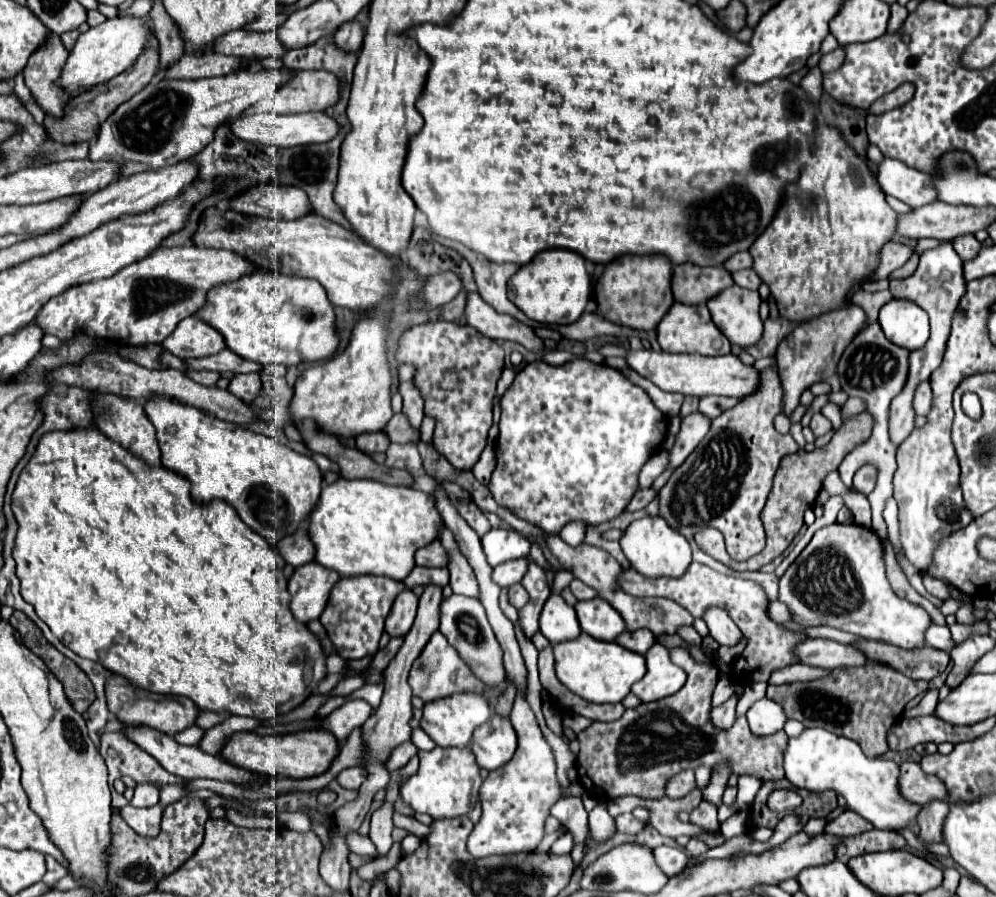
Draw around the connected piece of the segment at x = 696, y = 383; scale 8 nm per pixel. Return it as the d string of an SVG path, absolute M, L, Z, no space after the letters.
M630 350L626 354L626 362L632 370L636 370L644 378L652 378L652 382L666 390L666 392L680 392L684 396L736 396L742 398L746 392L754 390L758 384L758 372L754 366L744 366L738 356L698 356L698 354L670 354L670 352L656 352L656 350Z

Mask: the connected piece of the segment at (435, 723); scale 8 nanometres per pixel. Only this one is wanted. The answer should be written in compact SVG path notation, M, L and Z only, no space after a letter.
M458 694L458 696L448 696L446 700L434 700L434 704L424 704L422 712L424 714L420 726L424 728L424 732L438 746L456 746L456 748L468 748L474 730L486 724L494 714L488 700L478 694Z

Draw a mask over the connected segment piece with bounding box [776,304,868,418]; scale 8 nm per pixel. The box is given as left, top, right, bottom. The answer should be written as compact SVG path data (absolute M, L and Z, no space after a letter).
M848 304L846 308L838 308L834 312L826 312L826 314L812 318L812 320L802 322L800 326L794 328L792 334L788 334L780 342L778 352L776 352L776 360L778 360L782 390L784 390L782 414L786 414L790 418L790 414L800 404L802 392L816 382L828 382L828 384L832 384L834 392L840 390L836 364L838 364L846 344L850 344L850 340L862 330L866 320L868 320L866 312L860 306Z

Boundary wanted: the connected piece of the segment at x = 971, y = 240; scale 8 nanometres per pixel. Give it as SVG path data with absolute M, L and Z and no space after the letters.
M964 234L964 236L958 236L952 240L954 244L954 250L958 252L958 256L962 260L968 260L968 258L974 258L978 254L978 248L980 248L980 242L974 238L974 234Z

